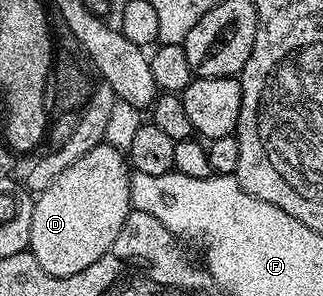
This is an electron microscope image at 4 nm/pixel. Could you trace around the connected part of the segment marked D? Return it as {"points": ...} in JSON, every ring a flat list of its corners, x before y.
{"points":[[106,141,99,143,89,153,73,161,67,169,51,185,38,192,31,222,31,246,33,257,37,257,37,265,45,269,53,277,73,277,73,273,81,273,81,269,89,269,97,257,111,250,113,241,117,241,117,233,132,211,131,177,133,171,129,160,118,147,111,147]]}

